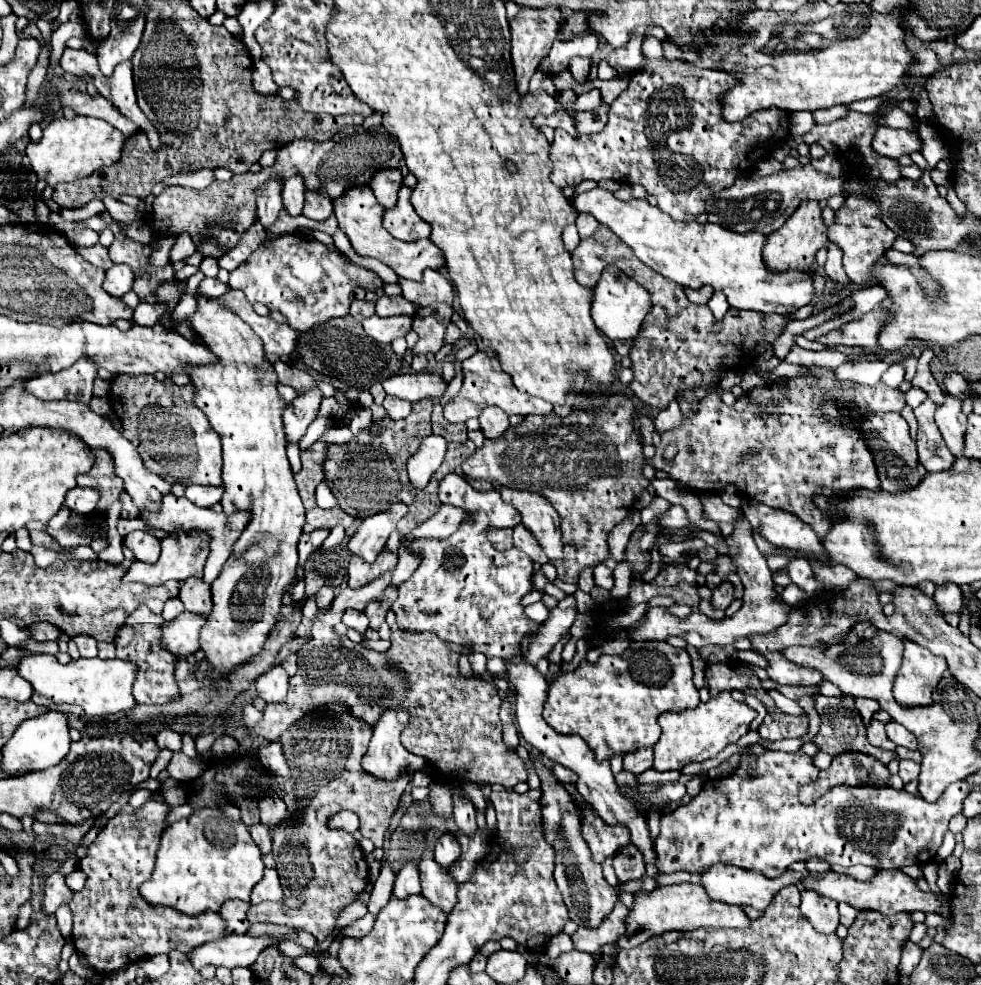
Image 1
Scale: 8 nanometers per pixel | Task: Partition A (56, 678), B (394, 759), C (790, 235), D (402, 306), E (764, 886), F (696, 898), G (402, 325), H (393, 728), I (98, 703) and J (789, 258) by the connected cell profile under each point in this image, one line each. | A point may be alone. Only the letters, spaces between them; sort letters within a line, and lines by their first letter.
A I
B H
C J
D
E
F
G

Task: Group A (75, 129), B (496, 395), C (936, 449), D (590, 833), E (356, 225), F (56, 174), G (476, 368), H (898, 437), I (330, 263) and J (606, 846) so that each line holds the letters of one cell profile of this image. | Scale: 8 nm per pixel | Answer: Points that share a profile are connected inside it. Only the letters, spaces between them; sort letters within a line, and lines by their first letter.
A F
B G
C
D J
E
H
I

